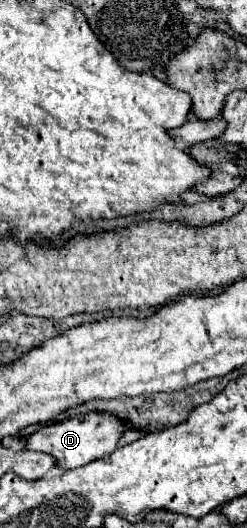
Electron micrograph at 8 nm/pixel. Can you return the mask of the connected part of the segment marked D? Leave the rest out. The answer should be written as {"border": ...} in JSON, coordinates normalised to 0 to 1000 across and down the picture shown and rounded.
{"border":[[[360,780],[336,788],[296,788],[296,792],[263,792],[263,795],[166,807],[150,818],[101,830],[101,848],[182,856],[223,867],[239,886],[287,890],[287,886],[344,883],[368,871],[441,864],[474,848],[474,833],[498,822],[498,811],[506,811],[498,799],[457,784]]]}

